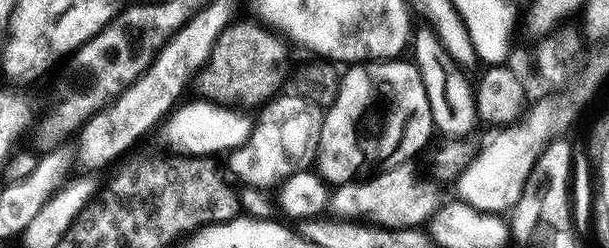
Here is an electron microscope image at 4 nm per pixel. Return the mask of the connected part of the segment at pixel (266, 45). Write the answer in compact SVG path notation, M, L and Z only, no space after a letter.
M233 21L232 25L222 32L222 36L218 36L208 57L207 65L200 70L198 75L199 97L210 102L217 102L219 106L252 108L248 106L256 106L259 102L261 104L267 103L281 93L280 85L283 84L284 77L288 74L288 49L290 46L279 33L273 32L259 21L240 21Z

